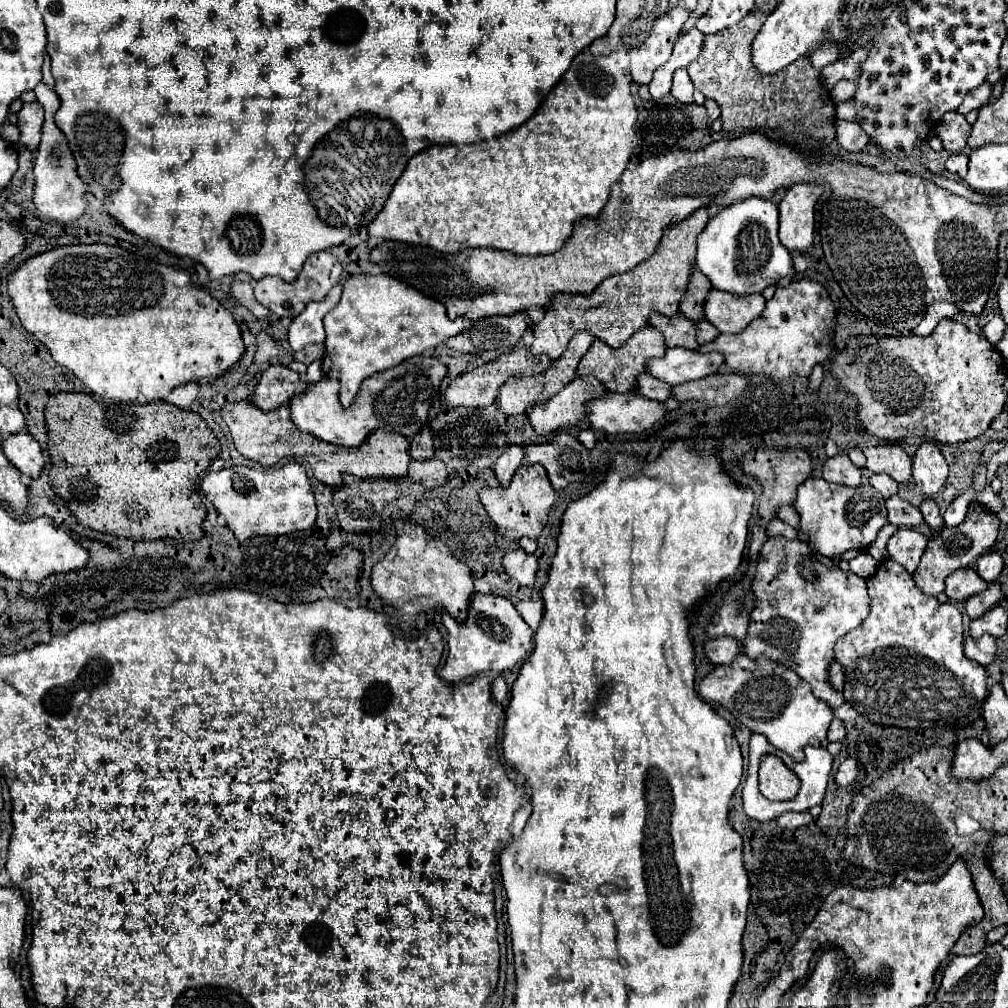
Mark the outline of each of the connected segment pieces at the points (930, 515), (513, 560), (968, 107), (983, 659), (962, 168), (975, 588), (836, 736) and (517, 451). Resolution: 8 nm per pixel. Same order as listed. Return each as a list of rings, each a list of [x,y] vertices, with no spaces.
[[[925,498],[925,500],[921,502],[919,510],[921,510],[921,514],[923,514],[925,522],[927,522],[927,524],[929,524],[929,528],[931,528],[931,536],[933,536],[933,538],[937,538],[937,534],[941,534],[941,528],[943,528],[941,514],[939,514],[939,506],[935,504],[935,500]]]
[[[513,550],[505,554],[503,566],[507,574],[519,582],[521,586],[533,586],[535,584],[535,574],[537,574],[537,556],[519,550]]]
[[[983,82],[981,86],[977,86],[975,90],[969,90],[969,94],[965,94],[965,98],[963,98],[961,106],[957,108],[957,112],[967,114],[975,108],[981,108],[989,100],[989,96],[991,96],[991,86],[989,86],[989,82]]]
[[[989,634],[981,636],[979,640],[973,638],[965,638],[965,656],[969,660],[979,662],[981,666],[989,666],[995,656],[997,656],[997,646],[995,646],[995,638],[991,638]]]
[[[965,152],[951,154],[949,160],[947,160],[947,164],[945,164],[945,168],[947,168],[947,172],[951,172],[957,178],[965,178],[965,174],[967,174],[967,162],[969,160],[967,160]]]
[[[961,568],[947,578],[945,594],[955,600],[967,600],[969,596],[985,592],[987,586],[989,584],[973,568]]]
[[[835,718],[829,726],[829,732],[827,732],[827,738],[829,742],[837,742],[837,740],[843,740],[845,738],[845,728],[843,728],[843,722],[839,718]]]
[[[505,446],[501,450],[501,456],[497,458],[497,464],[495,464],[495,474],[497,474],[497,480],[501,486],[509,486],[513,474],[517,472],[517,468],[525,464],[525,456],[523,456],[523,450],[519,446]]]

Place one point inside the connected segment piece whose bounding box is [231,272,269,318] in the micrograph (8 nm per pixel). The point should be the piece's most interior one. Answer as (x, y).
(242, 288)

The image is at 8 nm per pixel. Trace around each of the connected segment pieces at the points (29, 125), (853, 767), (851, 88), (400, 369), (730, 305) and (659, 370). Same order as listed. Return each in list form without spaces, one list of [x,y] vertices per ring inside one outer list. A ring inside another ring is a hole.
[[[39,102],[23,104],[23,108],[17,114],[17,120],[19,120],[19,130],[21,130],[21,138],[17,144],[33,152],[41,140],[41,124],[43,124],[41,104]]]
[[[847,758],[841,762],[837,774],[835,774],[835,784],[837,786],[849,786],[857,776],[857,762],[853,758]]]
[[[841,80],[841,82],[835,84],[835,94],[831,94],[831,98],[833,98],[835,104],[841,104],[841,102],[851,100],[853,94],[855,94],[855,82]]]
[[[415,356],[399,366],[393,366],[385,372],[377,372],[369,376],[363,384],[351,408],[343,408],[337,400],[337,382],[323,378],[317,384],[309,384],[309,390],[301,396],[295,396],[291,406],[291,420],[303,432],[313,434],[323,442],[331,442],[337,446],[361,446],[365,438],[377,428],[385,432],[397,432],[407,438],[417,434],[423,428],[429,428],[433,418],[441,410],[439,386],[447,376],[447,368],[437,358]]]
[[[711,290],[705,302],[705,318],[725,334],[739,334],[751,320],[765,310],[765,298],[761,294],[733,296],[721,290]]]
[[[667,348],[663,358],[655,358],[647,364],[647,372],[671,386],[677,386],[719,372],[723,362],[721,352],[701,354],[697,350]]]

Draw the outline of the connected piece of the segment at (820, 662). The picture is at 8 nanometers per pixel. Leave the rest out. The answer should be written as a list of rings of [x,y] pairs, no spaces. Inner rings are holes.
[[[773,536],[761,546],[755,578],[751,582],[751,590],[755,594],[755,606],[749,614],[749,628],[743,640],[743,654],[747,654],[749,658],[757,658],[763,654],[769,660],[783,662],[785,668],[797,672],[805,682],[811,684],[815,698],[823,700],[827,706],[831,706],[831,710],[835,710],[845,702],[845,698],[829,684],[829,664],[835,660],[833,646],[843,634],[857,628],[867,618],[869,594],[865,580],[855,576],[851,570],[823,566],[820,562],[815,563],[814,578],[812,580],[805,578],[797,568],[805,556],[811,558],[809,546],[801,540],[787,540],[785,536]],[[787,652],[791,654],[791,658],[785,658]]]

